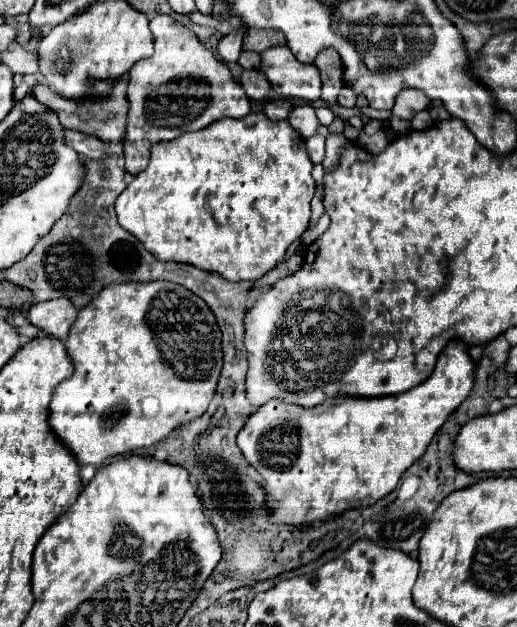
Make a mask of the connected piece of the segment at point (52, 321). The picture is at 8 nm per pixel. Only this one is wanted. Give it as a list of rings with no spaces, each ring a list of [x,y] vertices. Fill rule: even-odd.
[[[58,298],[58,300],[46,300],[30,306],[26,316],[28,322],[40,328],[44,334],[58,340],[66,340],[70,326],[78,316],[78,310],[72,306],[68,298]]]

